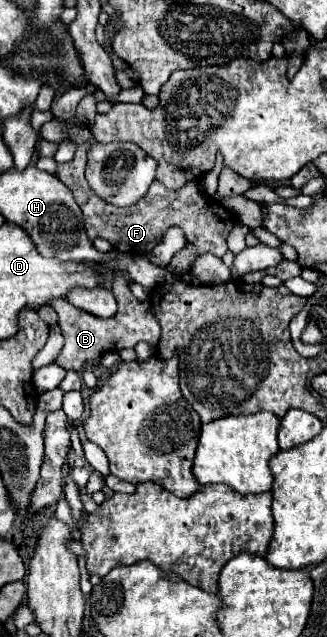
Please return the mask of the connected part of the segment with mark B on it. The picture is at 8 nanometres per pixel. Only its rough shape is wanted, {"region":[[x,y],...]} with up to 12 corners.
{"region":[[123,274],[111,290],[119,306],[97,318],[61,298],[65,346],[57,364],[81,372],[105,352],[159,342],[151,302],[137,300]]}

